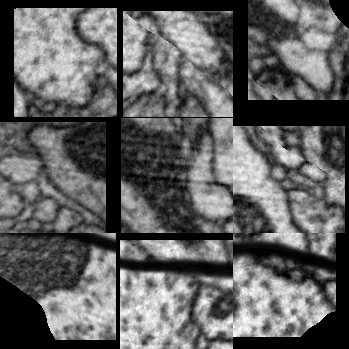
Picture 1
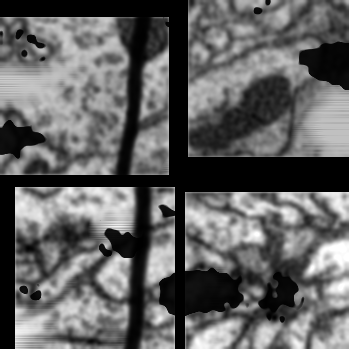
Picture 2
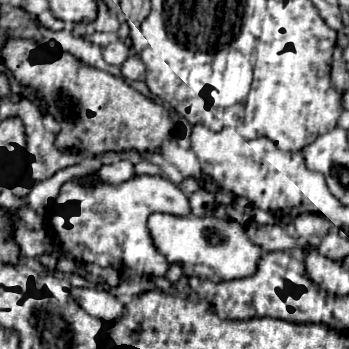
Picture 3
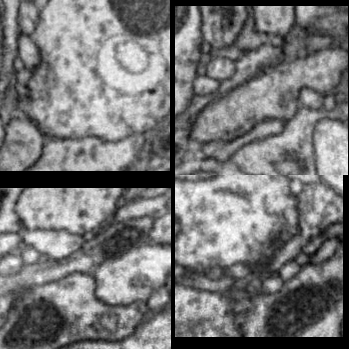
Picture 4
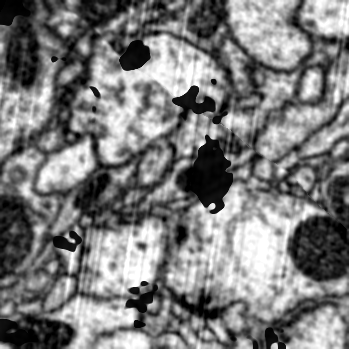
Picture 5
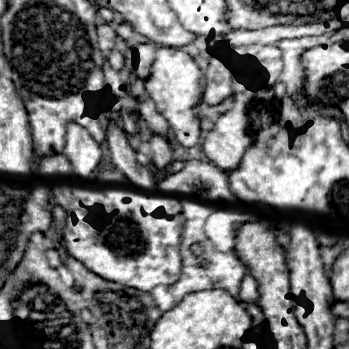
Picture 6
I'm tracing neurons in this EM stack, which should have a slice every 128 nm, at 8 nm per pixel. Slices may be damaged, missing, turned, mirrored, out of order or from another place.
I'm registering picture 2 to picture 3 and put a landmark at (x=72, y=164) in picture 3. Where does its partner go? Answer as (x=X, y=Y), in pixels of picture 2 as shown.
(x=268, y=152)

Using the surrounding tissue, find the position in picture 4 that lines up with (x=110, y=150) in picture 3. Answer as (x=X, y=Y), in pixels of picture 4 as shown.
(x=229, y=164)

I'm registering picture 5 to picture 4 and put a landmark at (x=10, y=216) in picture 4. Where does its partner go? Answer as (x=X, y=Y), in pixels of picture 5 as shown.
(x=80, y=306)

